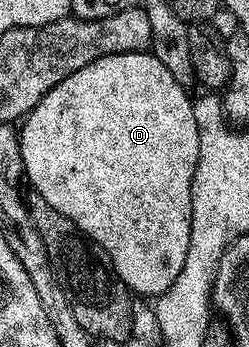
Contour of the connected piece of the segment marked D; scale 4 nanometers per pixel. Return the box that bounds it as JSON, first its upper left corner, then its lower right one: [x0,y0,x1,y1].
[18,50,199,297]

